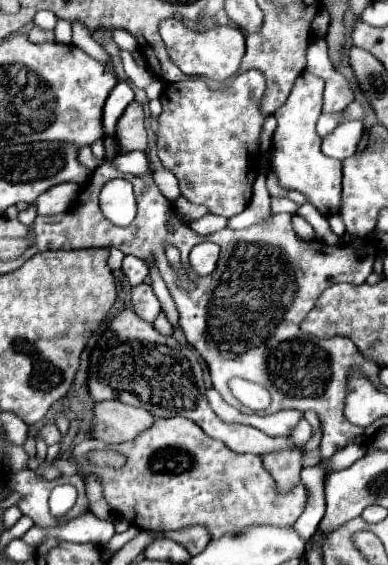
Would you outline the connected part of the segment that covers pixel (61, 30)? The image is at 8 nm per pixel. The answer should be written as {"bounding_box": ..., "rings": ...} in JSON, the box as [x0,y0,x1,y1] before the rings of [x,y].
{"bounding_box":[54,21,72,43],"rings":[[[58,21],[54,31],[56,31],[56,41],[58,43],[70,43],[70,39],[72,39],[72,25],[70,23]]]}

